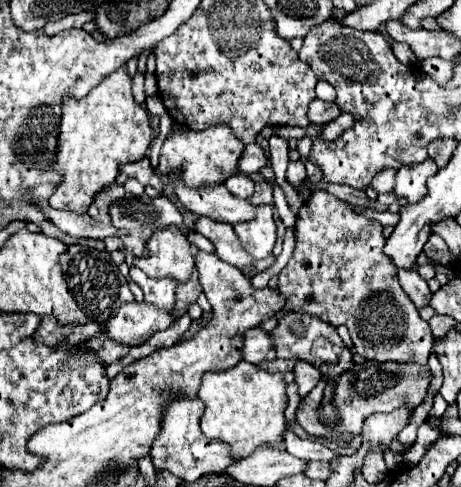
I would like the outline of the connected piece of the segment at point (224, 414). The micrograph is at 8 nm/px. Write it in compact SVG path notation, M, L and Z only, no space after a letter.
M238 362L234 368L204 374L198 396L206 406L200 422L202 432L208 438L228 442L234 456L246 458L264 444L282 446L286 430L284 410L288 406L284 374L266 372L250 362Z

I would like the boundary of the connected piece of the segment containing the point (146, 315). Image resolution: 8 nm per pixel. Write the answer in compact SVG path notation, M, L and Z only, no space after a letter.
M124 302L116 316L106 322L104 334L112 340L120 340L122 344L142 344L154 332L166 330L174 324L174 310L164 310L154 304L144 302Z

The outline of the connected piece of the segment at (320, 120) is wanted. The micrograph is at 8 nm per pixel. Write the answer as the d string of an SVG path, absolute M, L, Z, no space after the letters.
M318 98L310 104L310 110L308 110L310 122L316 122L316 124L328 124L338 116L340 116L340 108L336 106L336 102L324 102Z

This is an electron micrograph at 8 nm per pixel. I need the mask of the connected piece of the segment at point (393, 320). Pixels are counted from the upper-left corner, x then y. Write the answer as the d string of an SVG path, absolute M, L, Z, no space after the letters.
M314 190L302 208L304 210L298 210L294 226L294 254L278 276L278 292L286 298L286 304L276 316L284 316L290 310L308 312L320 316L332 326L344 324L350 330L356 352L366 360L392 360L426 366L434 342L430 326L420 318L418 308L412 304L412 300L408 300L396 280L396 266L382 250L386 242L382 236L382 224L356 214L348 204L328 194L326 190Z

